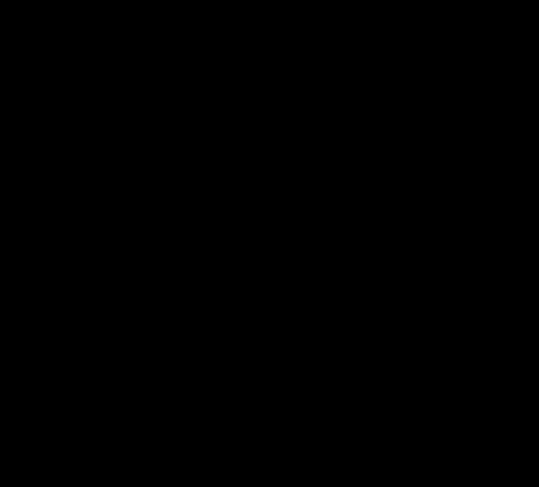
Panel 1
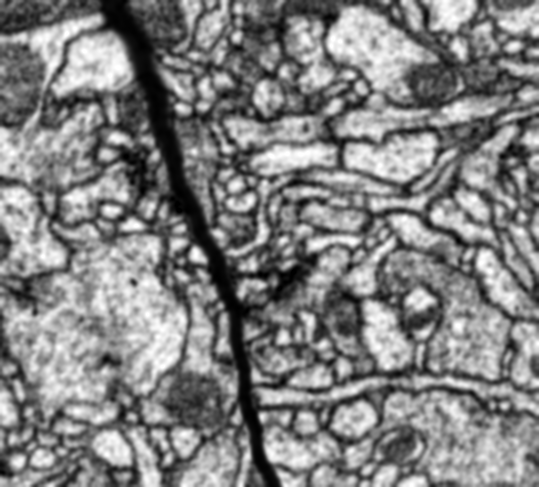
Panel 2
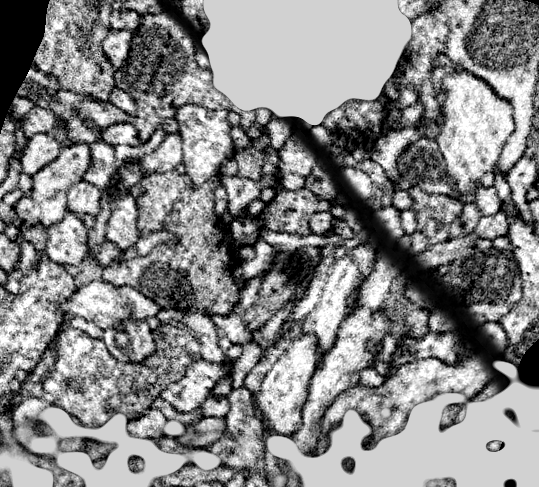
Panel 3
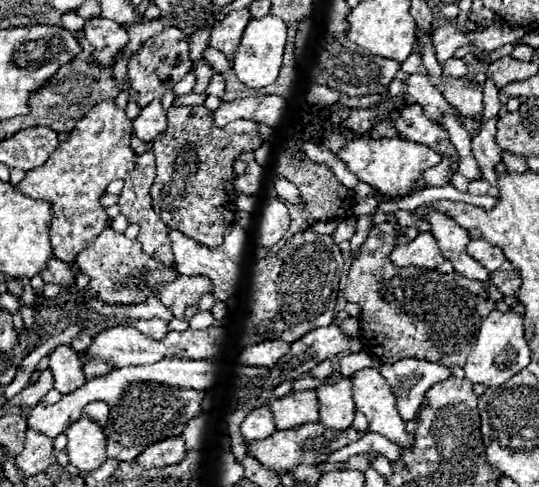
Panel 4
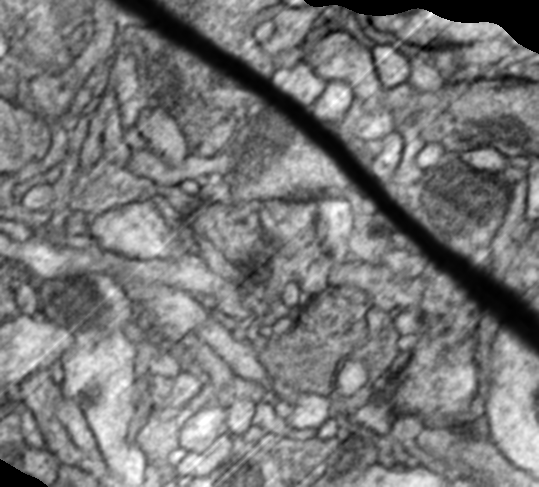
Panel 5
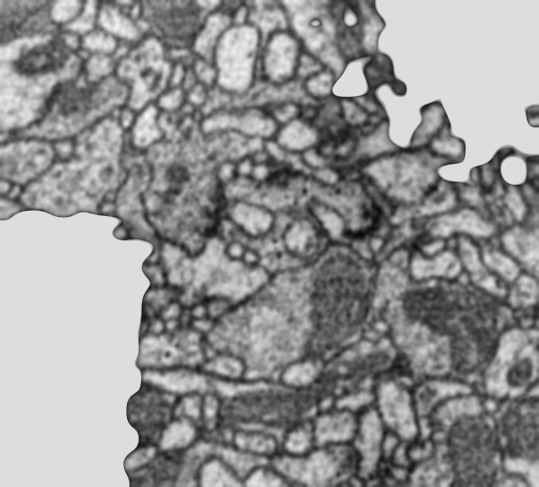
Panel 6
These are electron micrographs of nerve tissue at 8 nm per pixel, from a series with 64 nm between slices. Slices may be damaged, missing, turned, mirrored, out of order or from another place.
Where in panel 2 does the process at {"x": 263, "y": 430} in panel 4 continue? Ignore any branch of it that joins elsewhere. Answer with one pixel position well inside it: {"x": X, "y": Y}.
{"x": 307, "y": 423}

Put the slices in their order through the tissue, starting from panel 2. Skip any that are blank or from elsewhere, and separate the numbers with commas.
2, 3, 5, 6, 4

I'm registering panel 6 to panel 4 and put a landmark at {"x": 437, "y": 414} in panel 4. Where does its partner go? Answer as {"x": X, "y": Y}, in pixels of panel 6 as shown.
{"x": 456, "y": 427}

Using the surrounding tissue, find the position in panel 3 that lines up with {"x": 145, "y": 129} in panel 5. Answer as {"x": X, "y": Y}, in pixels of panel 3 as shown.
{"x": 184, "y": 408}

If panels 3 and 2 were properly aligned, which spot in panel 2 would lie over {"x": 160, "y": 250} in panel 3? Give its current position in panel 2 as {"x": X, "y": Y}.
{"x": 322, "y": 329}

